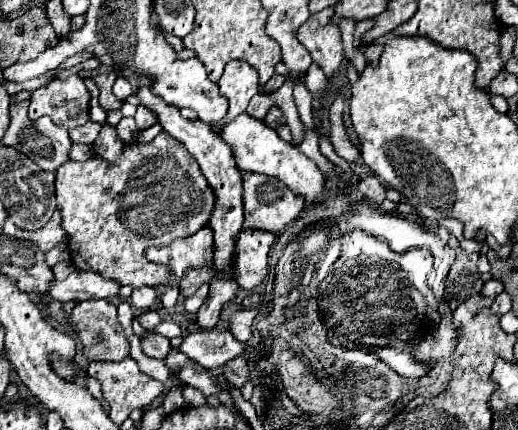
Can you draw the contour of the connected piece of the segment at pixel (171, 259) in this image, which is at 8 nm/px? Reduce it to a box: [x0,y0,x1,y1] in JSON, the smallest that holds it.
[144,226,214,278]

